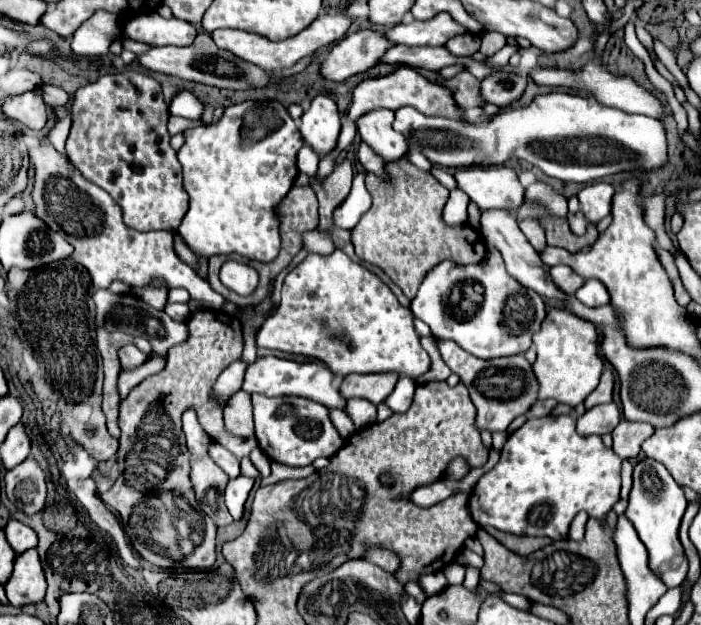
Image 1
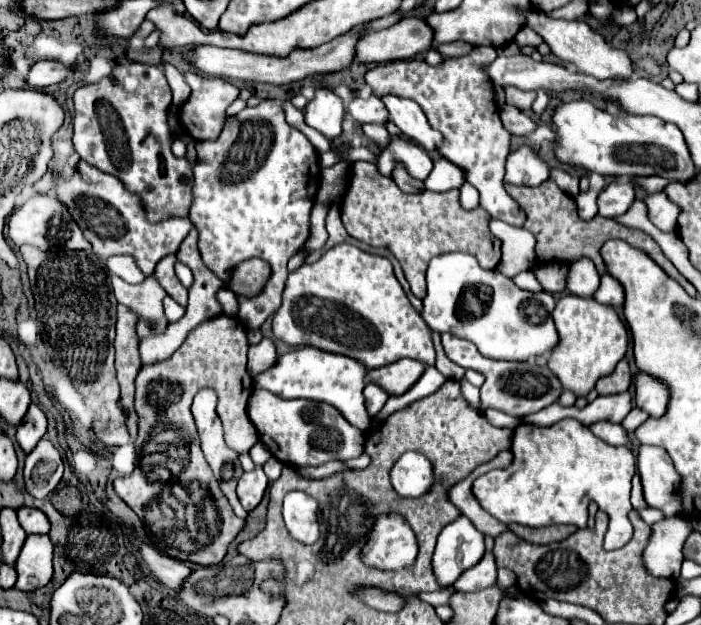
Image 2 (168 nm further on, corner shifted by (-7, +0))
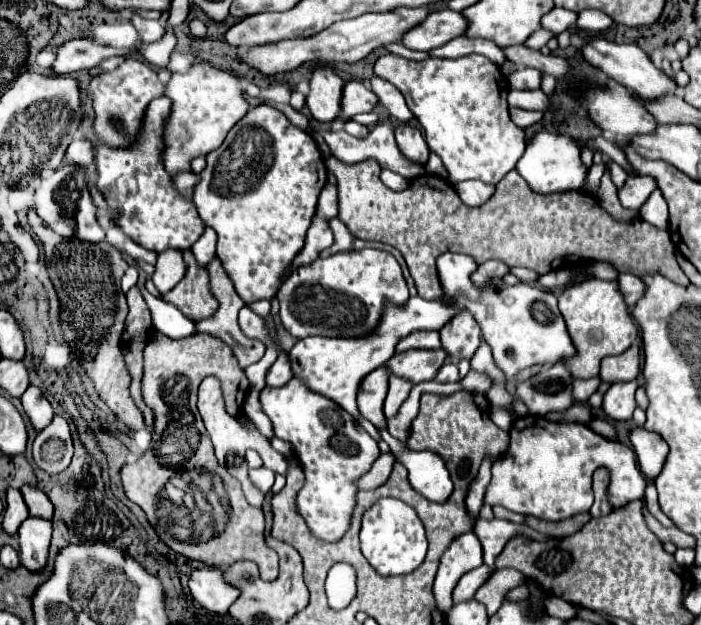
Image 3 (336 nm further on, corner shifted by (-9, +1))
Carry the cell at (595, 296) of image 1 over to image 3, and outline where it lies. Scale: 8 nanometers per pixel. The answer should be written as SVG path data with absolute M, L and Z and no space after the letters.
M620 274L618 282L620 282L620 290L622 290L622 294L624 294L624 300L626 300L626 304L628 304L630 308L632 308L632 306L644 296L644 292L646 292L644 280L638 278L638 276L634 276L634 274Z

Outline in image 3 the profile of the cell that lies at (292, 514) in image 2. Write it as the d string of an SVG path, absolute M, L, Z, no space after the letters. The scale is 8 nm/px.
M292 378L282 388L264 388L260 402L274 424L274 434L294 444L296 458L304 466L306 484L298 492L298 512L304 516L314 536L326 542L340 540L348 532L356 508L356 480L366 474L382 454L378 442L352 414L336 402L326 400L326 396L306 388L300 378Z

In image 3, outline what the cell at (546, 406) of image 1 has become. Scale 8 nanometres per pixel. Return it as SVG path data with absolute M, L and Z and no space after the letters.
M598 376L588 378L588 380L576 380L574 382L574 400L576 402L586 402L602 384L602 380Z

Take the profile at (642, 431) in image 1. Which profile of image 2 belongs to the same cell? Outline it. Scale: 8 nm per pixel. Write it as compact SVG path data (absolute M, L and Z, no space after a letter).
M636 407L628 413L628 417L622 421L622 427L626 429L626 433L628 433L630 439L632 439L632 435L636 433L636 429L638 429L646 419L648 419L648 413L644 413L644 411L636 409Z

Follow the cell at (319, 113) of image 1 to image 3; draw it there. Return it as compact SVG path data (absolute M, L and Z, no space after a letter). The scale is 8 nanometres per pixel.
M316 68L310 80L310 94L306 96L306 106L310 114L320 122L332 122L340 114L344 82L330 68Z

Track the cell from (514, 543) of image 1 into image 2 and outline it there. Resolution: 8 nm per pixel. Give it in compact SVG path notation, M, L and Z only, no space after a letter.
M508 525L508 529L532 545L548 545L554 541L564 541L576 531L574 525L550 525L544 529L524 529L522 525Z

